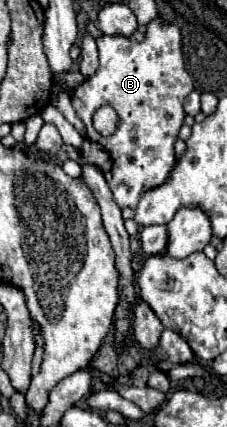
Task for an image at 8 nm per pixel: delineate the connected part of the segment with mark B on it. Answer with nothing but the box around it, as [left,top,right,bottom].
[72,18,194,208]

